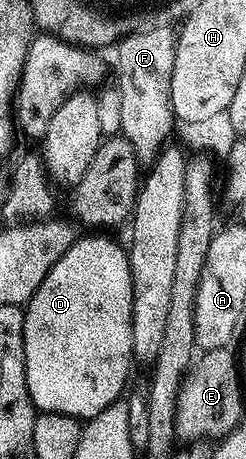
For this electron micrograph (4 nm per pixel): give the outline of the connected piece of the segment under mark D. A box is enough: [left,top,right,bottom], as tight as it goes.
[23,234,133,422]

